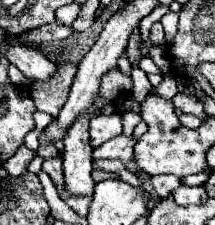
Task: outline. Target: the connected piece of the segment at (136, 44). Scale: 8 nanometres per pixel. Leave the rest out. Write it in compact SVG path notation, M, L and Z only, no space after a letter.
M135 26L135 30L131 32L131 38L129 38L129 42L127 42L127 50L125 50L133 68L137 68L139 60L143 58L141 48L143 48L143 42L141 42L141 34L139 34L139 26Z

